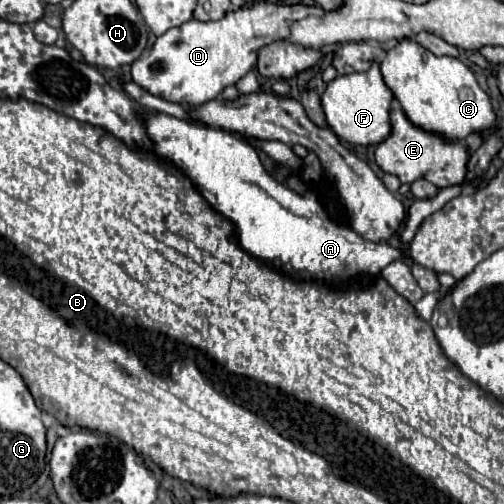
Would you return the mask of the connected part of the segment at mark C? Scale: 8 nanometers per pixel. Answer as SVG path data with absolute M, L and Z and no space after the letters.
M404 39L400 41L394 49L390 49L386 53L386 57L380 63L382 75L384 75L384 83L392 89L394 97L402 103L406 117L432 133L438 133L450 141L462 141L466 139L472 131L486 131L490 129L490 133L496 127L496 113L492 109L492 103L486 95L486 91L480 89L474 73L456 57L436 57L432 51L426 51L420 43L412 41L412 39Z

